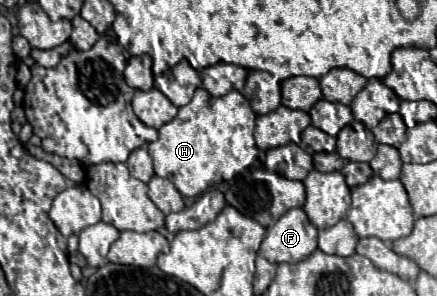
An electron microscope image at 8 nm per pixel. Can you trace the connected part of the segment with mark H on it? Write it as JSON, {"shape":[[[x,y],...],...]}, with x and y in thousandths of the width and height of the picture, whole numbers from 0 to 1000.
{"shape":[[[451,297],[442,338],[414,358],[405,392],[364,432],[364,473],[341,486],[355,588],[382,601],[419,662],[455,662],[506,608],[529,608],[588,541],[588,493],[579,473],[584,378],[565,331],[529,304],[492,331],[474,304]]]}

